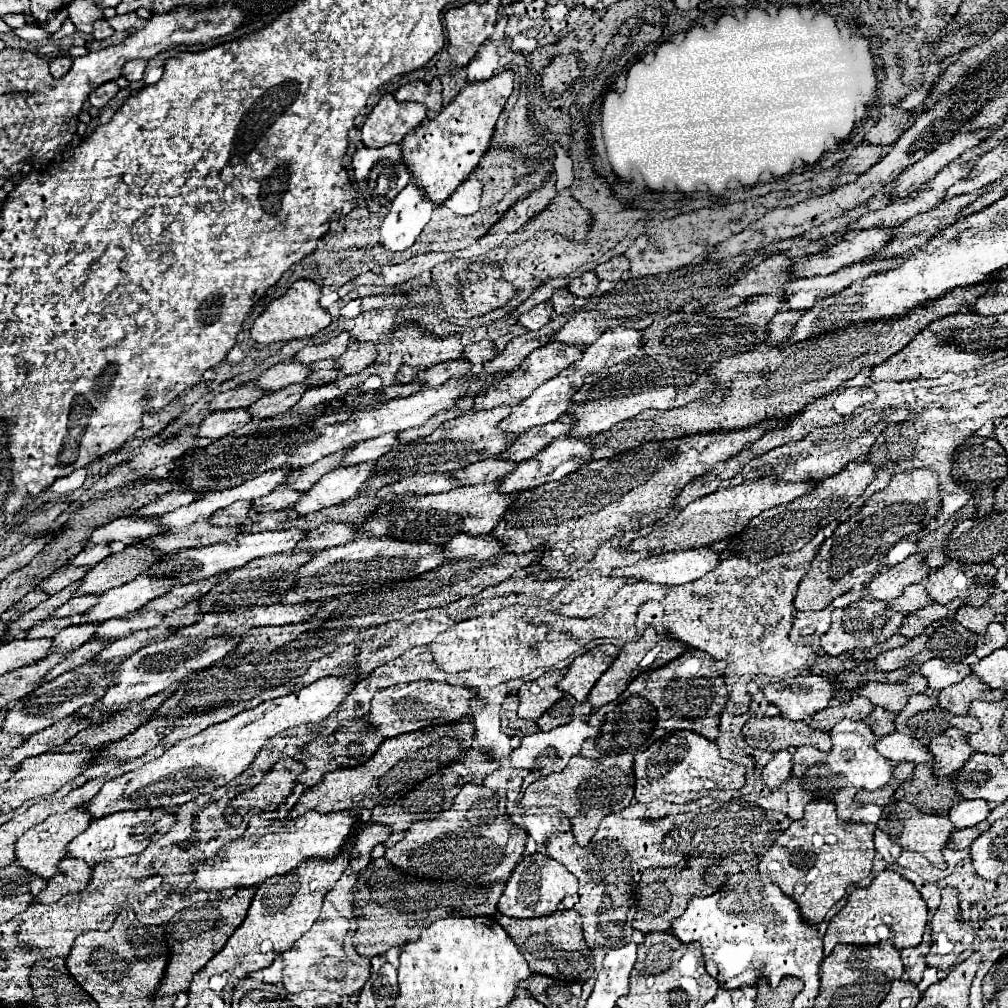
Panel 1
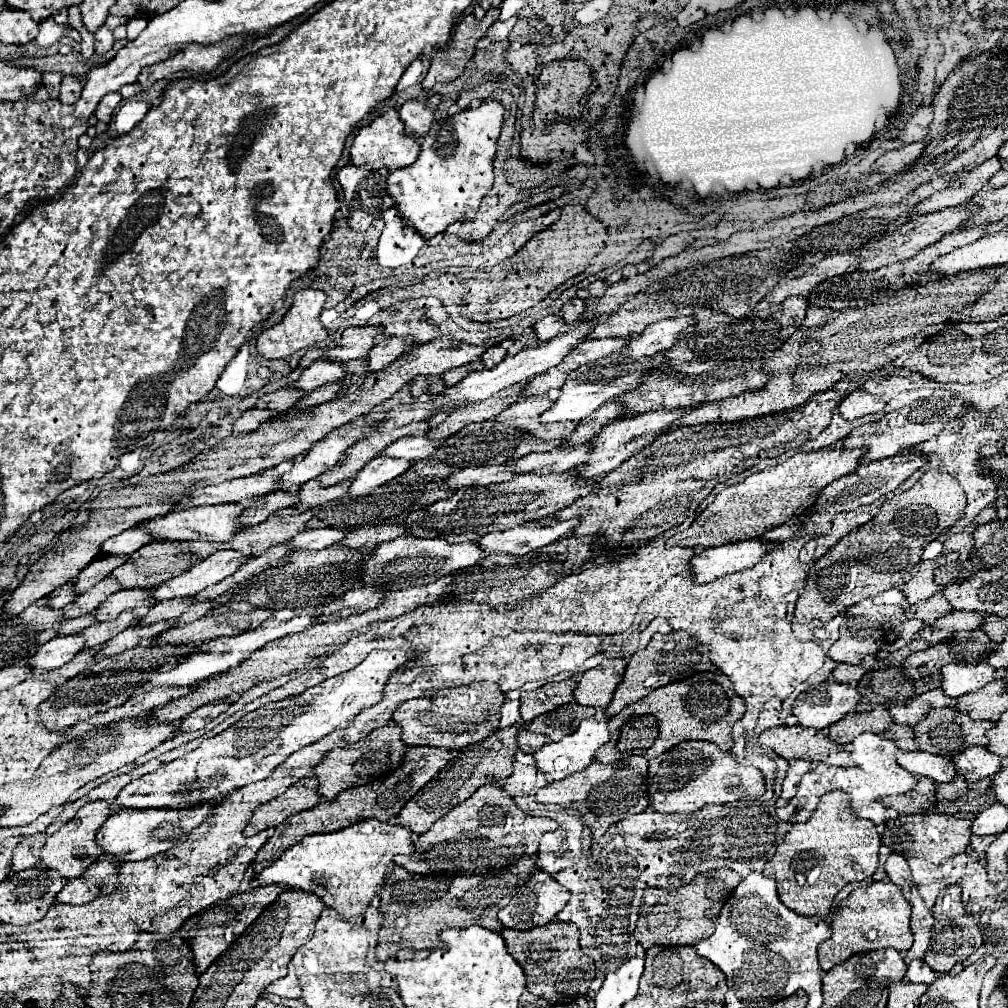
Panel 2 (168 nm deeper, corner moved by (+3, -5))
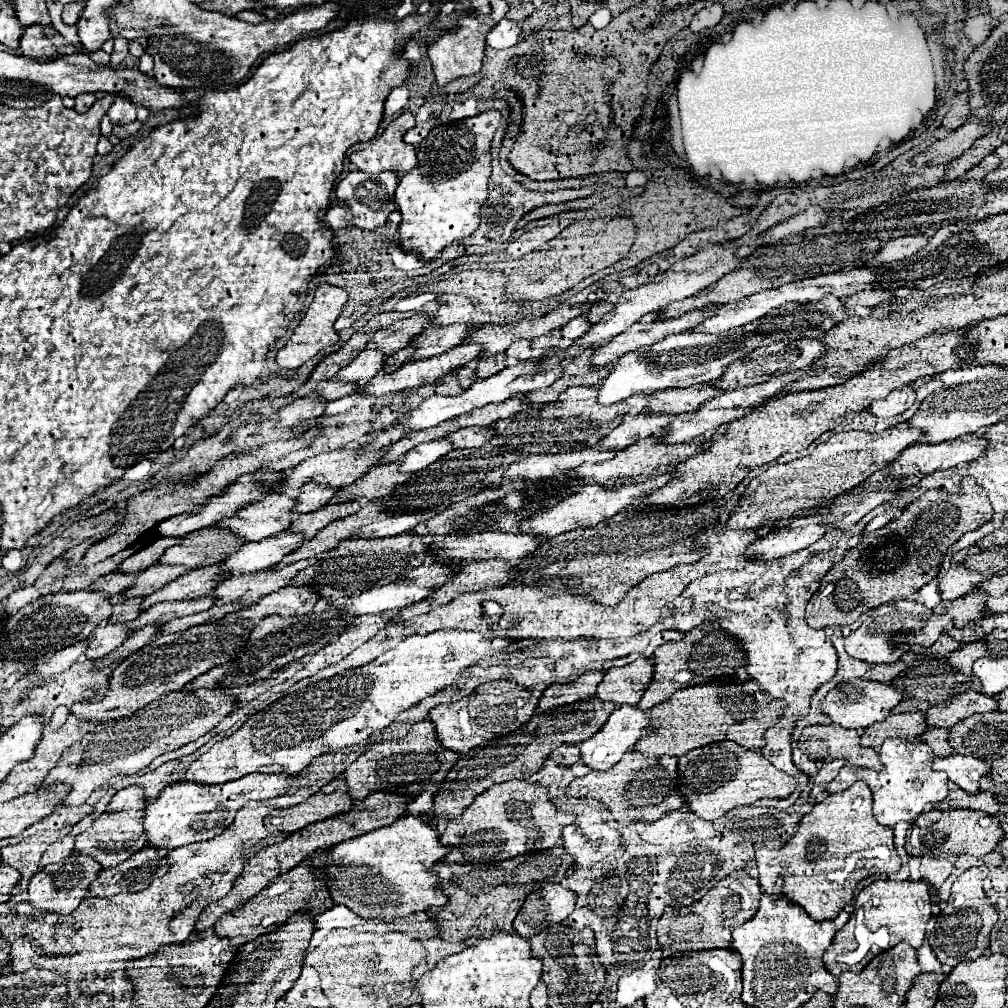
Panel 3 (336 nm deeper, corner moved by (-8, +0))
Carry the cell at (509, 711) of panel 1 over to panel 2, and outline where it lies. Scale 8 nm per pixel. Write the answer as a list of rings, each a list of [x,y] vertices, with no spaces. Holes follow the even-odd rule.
[[[522,731],[520,733],[520,737],[518,737],[518,745],[520,745],[520,749],[524,751],[524,753],[536,753],[536,749],[538,747],[544,747],[544,745],[548,745],[550,743],[550,739],[546,737],[546,735],[534,735],[534,733],[528,733],[528,731]]]

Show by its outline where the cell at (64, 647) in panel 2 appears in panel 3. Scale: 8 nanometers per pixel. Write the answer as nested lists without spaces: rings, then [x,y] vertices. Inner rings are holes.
[[[127,624],[97,626],[93,630],[93,634],[87,638],[87,650],[83,656],[89,660],[97,660],[97,658],[109,654],[111,650],[115,650],[129,634],[131,634],[131,630],[127,628]]]

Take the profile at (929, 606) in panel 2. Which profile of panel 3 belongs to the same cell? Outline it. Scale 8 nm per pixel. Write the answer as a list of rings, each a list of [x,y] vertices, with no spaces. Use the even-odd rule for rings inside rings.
[[[973,590],[967,596],[961,596],[953,602],[945,602],[943,608],[945,608],[945,614],[953,618],[955,628],[963,628],[967,622],[973,622],[985,616],[985,596],[983,592]]]

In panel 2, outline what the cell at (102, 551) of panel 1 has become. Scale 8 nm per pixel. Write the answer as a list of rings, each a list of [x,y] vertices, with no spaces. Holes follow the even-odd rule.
[[[134,527],[134,529],[128,529],[128,531],[116,535],[116,537],[110,537],[102,545],[102,553],[108,553],[108,555],[118,555],[118,553],[132,555],[134,551],[138,551],[140,547],[144,547],[150,541],[154,541],[154,539],[152,539],[152,533],[148,529]]]

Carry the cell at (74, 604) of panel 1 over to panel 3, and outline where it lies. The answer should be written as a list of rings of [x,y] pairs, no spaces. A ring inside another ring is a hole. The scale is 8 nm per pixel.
[[[207,566],[207,568],[195,568],[173,580],[171,584],[165,584],[163,588],[155,590],[153,594],[145,596],[141,602],[141,608],[149,608],[155,602],[165,602],[165,600],[191,600],[205,596],[219,584],[223,578],[229,578],[229,574],[219,576],[219,566]]]

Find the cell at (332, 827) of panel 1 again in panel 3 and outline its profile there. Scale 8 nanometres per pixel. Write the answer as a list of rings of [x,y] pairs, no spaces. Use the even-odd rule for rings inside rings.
[[[401,816],[389,826],[371,830],[351,840],[343,840],[329,848],[319,848],[307,858],[307,862],[311,864],[313,874],[325,880],[325,886],[335,904],[347,906],[351,912],[355,912],[357,916],[365,920],[369,918],[397,920],[411,912],[427,910],[429,906],[437,906],[437,908],[445,906],[447,898],[435,892],[437,878],[431,874],[431,868],[447,854],[449,854],[449,848],[439,844],[439,836],[429,824],[425,824],[421,818],[415,818],[415,816]]]

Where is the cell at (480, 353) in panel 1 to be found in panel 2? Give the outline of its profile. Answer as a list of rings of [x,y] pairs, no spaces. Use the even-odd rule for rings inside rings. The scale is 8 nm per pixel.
[[[494,345],[494,347],[490,347],[490,349],[482,355],[482,363],[486,365],[486,369],[492,369],[492,367],[496,367],[504,357],[506,357],[506,349],[500,347],[500,345]]]

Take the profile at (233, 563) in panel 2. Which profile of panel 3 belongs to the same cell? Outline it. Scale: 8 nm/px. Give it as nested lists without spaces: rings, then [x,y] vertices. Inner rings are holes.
[[[291,532],[263,538],[259,542],[245,542],[241,550],[237,550],[235,554],[231,554],[227,560],[221,562],[221,572],[229,572],[231,576],[261,572],[263,568],[277,564],[285,554],[299,548],[301,542],[303,536]]]

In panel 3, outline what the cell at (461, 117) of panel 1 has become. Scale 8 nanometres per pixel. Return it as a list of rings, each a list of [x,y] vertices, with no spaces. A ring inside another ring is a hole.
[[[499,110],[439,124],[417,146],[419,164],[407,172],[395,190],[395,202],[403,214],[399,242],[407,250],[417,250],[425,260],[433,260],[447,244],[473,234],[481,222],[481,206],[489,194],[491,140],[501,124]]]

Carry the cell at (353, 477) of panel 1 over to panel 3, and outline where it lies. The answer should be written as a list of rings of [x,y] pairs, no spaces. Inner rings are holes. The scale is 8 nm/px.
[[[437,440],[437,442],[425,442],[415,448],[411,448],[405,458],[399,462],[399,472],[417,472],[427,468],[431,462],[443,458],[453,446],[447,440]]]

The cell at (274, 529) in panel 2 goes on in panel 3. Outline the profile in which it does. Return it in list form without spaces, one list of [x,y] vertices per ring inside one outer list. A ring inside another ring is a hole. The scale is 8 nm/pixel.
[[[343,502],[343,504],[327,504],[321,510],[315,510],[311,514],[301,514],[297,520],[291,522],[287,532],[303,534],[305,540],[311,540],[321,528],[325,528],[329,522],[345,518],[349,514],[355,514],[361,510],[359,502]]]

